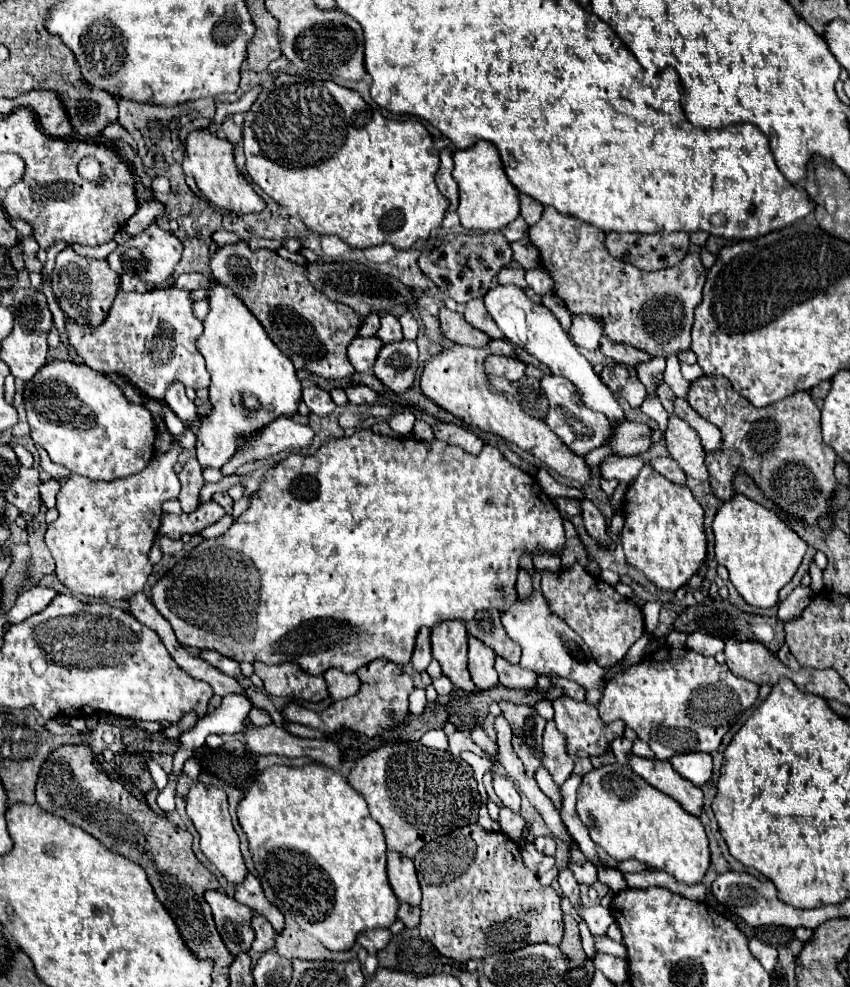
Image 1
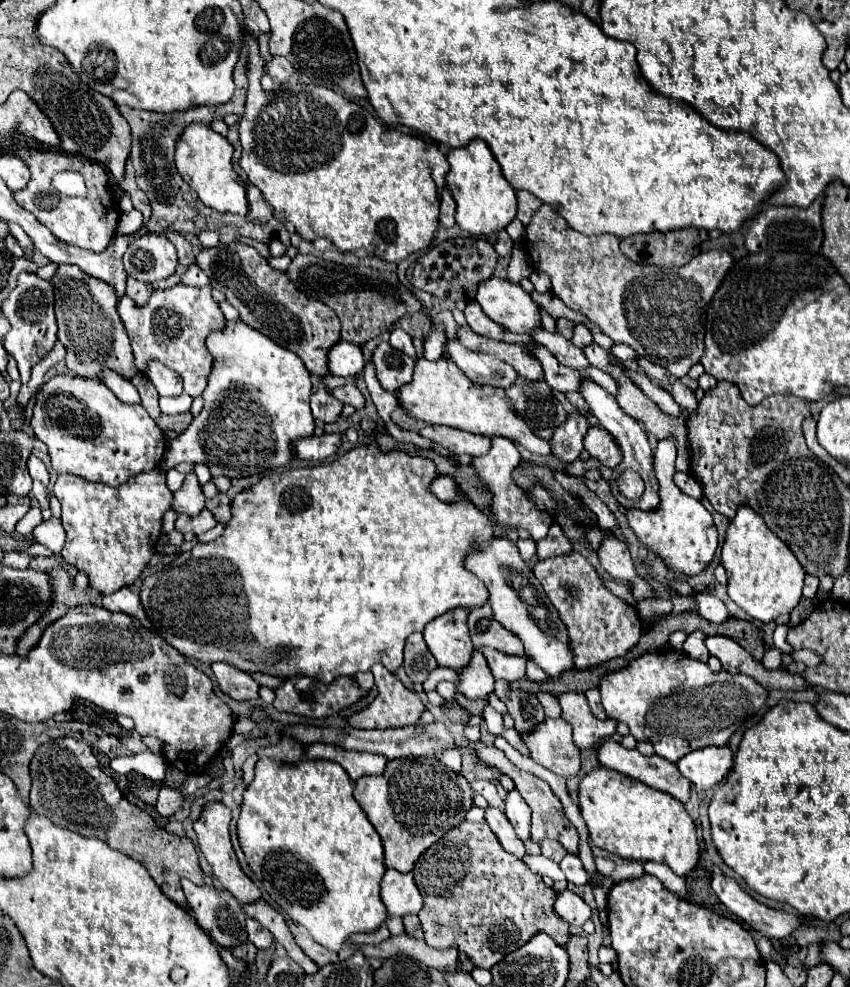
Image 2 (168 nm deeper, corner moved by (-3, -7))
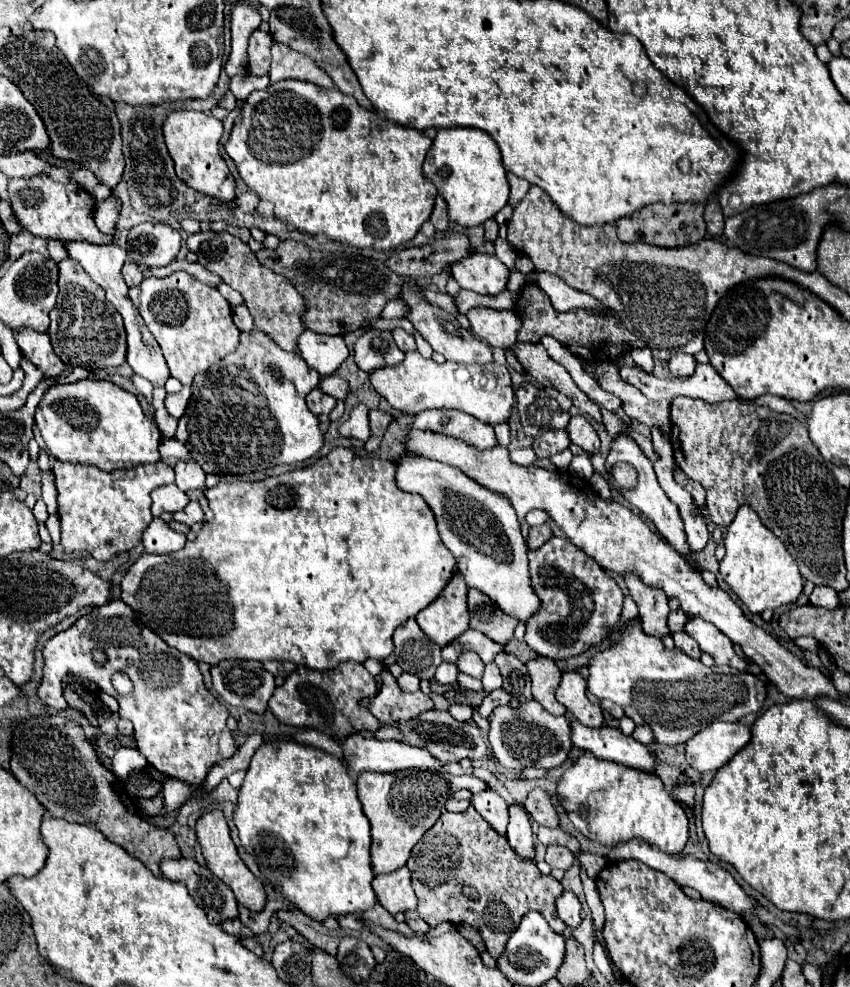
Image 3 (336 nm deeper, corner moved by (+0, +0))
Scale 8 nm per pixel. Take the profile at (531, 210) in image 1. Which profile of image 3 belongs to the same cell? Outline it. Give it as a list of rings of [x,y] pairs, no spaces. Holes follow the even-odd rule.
[[[508,174],[508,182],[510,182],[510,204],[518,206],[520,200],[526,196],[526,192],[530,190],[530,182],[516,178],[516,174]]]

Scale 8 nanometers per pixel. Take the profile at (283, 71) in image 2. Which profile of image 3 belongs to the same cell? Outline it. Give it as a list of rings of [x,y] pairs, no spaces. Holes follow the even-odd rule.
[[[256,28],[248,38],[248,72],[254,76],[268,74],[272,34]]]

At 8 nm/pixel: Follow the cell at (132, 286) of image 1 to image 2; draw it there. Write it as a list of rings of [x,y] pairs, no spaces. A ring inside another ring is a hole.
[[[127,277],[127,295],[129,295],[137,305],[139,305],[139,303],[143,305],[143,303],[147,303],[151,291],[149,291],[149,287],[147,287],[145,283],[135,281],[133,277]]]

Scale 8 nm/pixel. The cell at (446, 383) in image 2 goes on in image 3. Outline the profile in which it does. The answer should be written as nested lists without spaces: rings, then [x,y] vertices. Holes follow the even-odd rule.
[[[408,352],[396,366],[384,366],[372,370],[370,384],[374,390],[396,410],[404,414],[418,414],[428,408],[458,408],[476,416],[484,424],[496,424],[508,420],[512,414],[512,384],[506,366],[494,364],[436,364],[426,360],[420,352]]]

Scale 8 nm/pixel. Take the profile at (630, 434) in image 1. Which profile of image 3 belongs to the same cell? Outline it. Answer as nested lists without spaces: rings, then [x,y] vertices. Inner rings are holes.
[[[572,416],[566,426],[566,432],[568,432],[568,438],[572,440],[572,444],[584,448],[588,454],[598,452],[600,438],[598,438],[596,430],[592,428],[592,424],[584,416]]]

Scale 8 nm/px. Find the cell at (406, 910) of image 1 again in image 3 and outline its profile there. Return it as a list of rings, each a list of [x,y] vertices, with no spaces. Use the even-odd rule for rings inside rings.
[[[408,910],[406,912],[406,924],[416,932],[416,934],[428,934],[430,926],[420,918],[420,914],[416,910]]]

